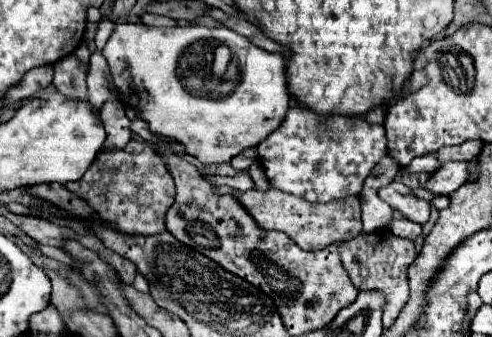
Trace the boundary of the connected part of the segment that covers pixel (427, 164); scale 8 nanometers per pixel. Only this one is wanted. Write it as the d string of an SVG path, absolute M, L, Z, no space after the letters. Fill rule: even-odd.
M435 153L431 155L423 155L423 157L415 157L407 167L401 167L407 173L433 173L435 169L439 169L437 161L435 161Z

